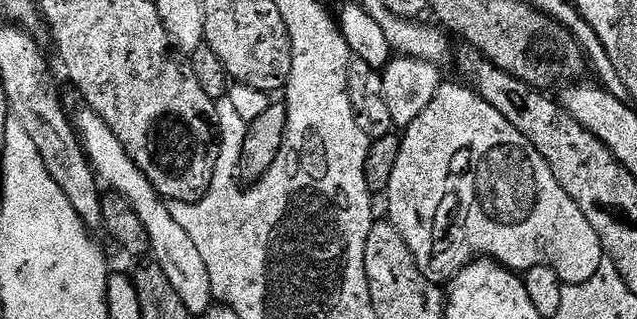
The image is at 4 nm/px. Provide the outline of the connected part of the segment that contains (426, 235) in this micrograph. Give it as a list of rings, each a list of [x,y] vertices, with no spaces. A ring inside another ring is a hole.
[[[440,84],[437,95],[409,128],[401,133],[401,155],[393,167],[393,179],[385,194],[387,213],[391,225],[405,239],[409,251],[425,274],[432,272],[435,260],[443,253],[443,241],[452,237],[451,261],[462,267],[473,255],[496,261],[506,269],[526,271],[533,267],[553,267],[564,285],[585,283],[597,275],[605,254],[597,231],[589,227],[589,219],[581,215],[581,207],[565,195],[561,183],[553,175],[549,163],[497,111],[489,107],[474,89],[466,84]]]

